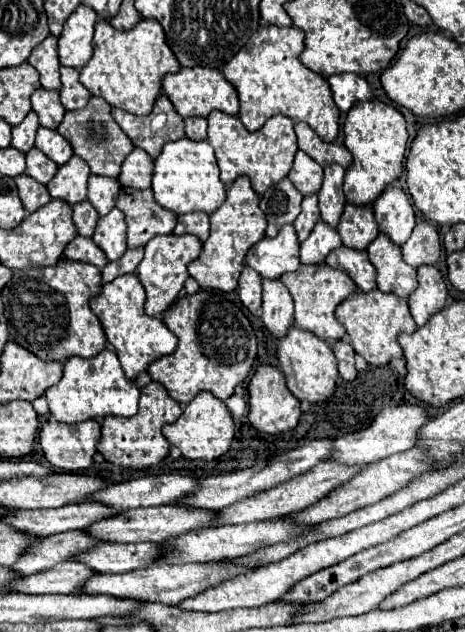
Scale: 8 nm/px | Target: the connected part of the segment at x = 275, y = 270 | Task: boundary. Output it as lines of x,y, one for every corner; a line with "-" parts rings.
285,224
275,238
263,238
249,250
247,266
251,266
261,278
277,280
285,272
297,272
299,262
299,242
291,224

